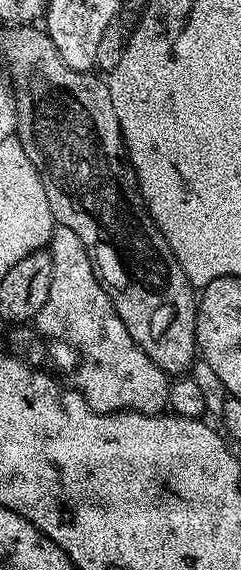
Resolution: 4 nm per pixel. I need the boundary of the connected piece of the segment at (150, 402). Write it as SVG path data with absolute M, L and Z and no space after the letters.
M55 224L54 234L50 236L48 252L52 259L52 287L48 287L48 303L40 307L36 318L36 328L43 338L51 342L64 341L77 351L80 360L78 370L74 373L73 384L83 399L94 408L95 413L117 413L133 411L135 413L160 413L167 408L170 399L170 381L168 375L128 335L128 327L116 315L116 307L108 299L101 281L95 273L88 251L84 251L84 243L80 238L68 231L68 227Z

